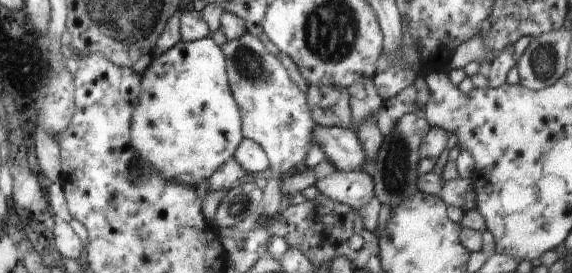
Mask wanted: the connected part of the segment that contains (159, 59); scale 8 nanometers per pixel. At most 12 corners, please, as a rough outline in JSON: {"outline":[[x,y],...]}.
{"outline":[[179,41],[140,75],[131,146],[195,187],[244,139],[222,48]]}

